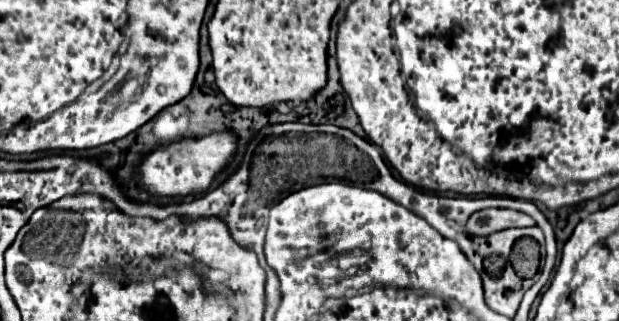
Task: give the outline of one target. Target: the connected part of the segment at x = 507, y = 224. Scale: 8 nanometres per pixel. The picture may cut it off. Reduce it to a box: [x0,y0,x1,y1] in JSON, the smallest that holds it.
[466,208,534,236]

